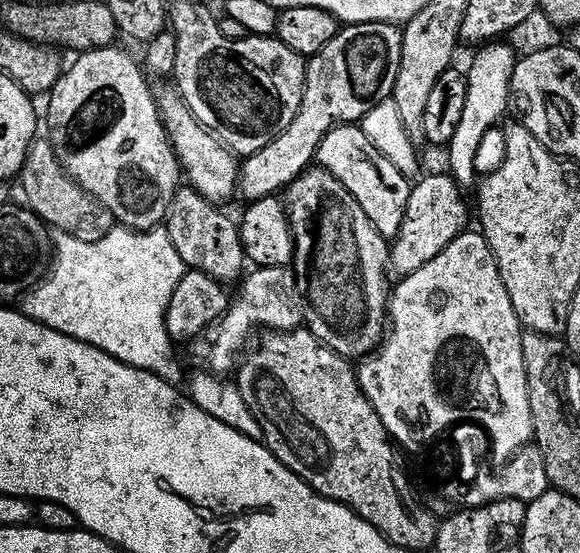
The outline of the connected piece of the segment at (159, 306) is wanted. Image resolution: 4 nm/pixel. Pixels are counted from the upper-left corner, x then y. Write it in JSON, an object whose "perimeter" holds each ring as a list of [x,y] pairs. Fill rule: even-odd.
{"perimeter":[[[113,226],[97,235],[97,240],[84,240],[80,238],[82,236],[75,236],[69,231],[61,231],[58,237],[60,241],[55,241],[54,255],[46,275],[22,297],[24,315],[45,324],[47,328],[86,342],[110,354],[115,360],[121,360],[123,364],[160,376],[170,385],[179,385],[179,380],[185,379],[186,372],[180,369],[179,362],[172,357],[174,341],[167,334],[164,315],[186,266],[178,250],[174,250],[174,242],[170,242],[167,231],[160,226],[151,230]]]}

